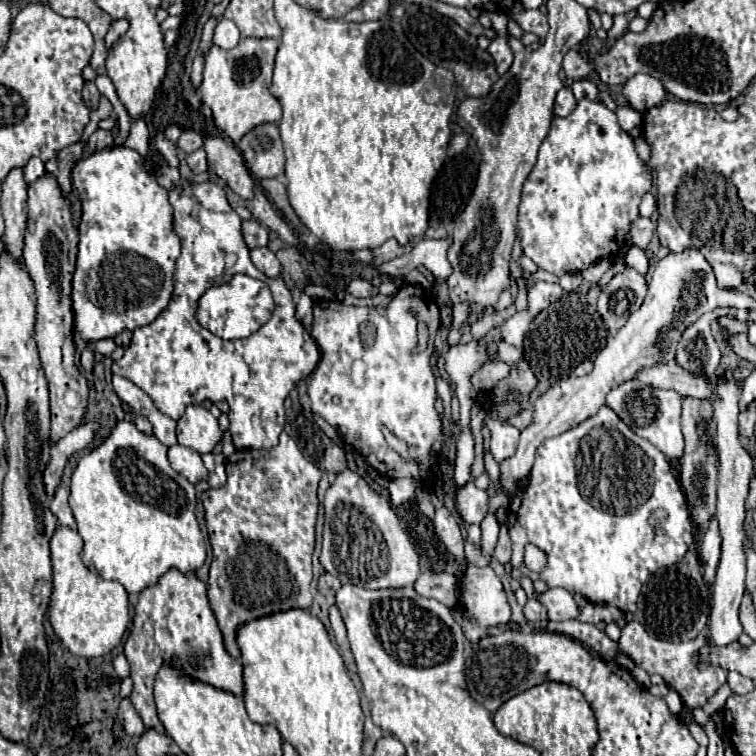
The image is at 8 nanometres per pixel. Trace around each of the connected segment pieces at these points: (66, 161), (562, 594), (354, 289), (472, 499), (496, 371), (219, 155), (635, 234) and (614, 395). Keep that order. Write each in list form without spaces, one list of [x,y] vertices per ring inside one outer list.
[[[77,142],[73,146],[63,148],[53,160],[45,164],[45,170],[57,178],[61,194],[65,198],[69,198],[71,194],[71,168],[81,160],[81,156],[83,156],[83,144]]]
[[[551,588],[537,598],[547,608],[549,620],[577,620],[579,616],[579,606],[573,600],[573,594],[565,588]]]
[[[363,278],[351,280],[351,282],[347,284],[347,292],[353,294],[353,296],[357,296],[357,298],[371,298],[371,296],[377,296],[377,288],[375,288],[371,282],[363,280]]]
[[[469,482],[463,490],[457,492],[457,512],[467,524],[481,524],[489,512],[489,496],[485,490],[479,490]]]
[[[492,343],[487,348],[487,359],[484,365],[471,377],[473,388],[477,392],[487,392],[495,387],[495,384],[507,376],[510,367],[504,362],[490,361],[491,353],[497,351],[497,344]]]
[[[209,136],[205,140],[205,150],[209,168],[215,168],[215,174],[225,180],[241,200],[251,200],[255,196],[253,178],[237,146],[225,136]]]
[[[637,218],[631,224],[631,232],[629,238],[635,246],[639,248],[647,248],[647,240],[651,240],[651,236],[655,234],[655,224],[651,218]]]
[[[633,378],[613,388],[607,394],[607,406],[641,438],[649,440],[669,460],[681,460],[683,456],[683,434],[681,434],[681,396],[675,390],[661,390]]]

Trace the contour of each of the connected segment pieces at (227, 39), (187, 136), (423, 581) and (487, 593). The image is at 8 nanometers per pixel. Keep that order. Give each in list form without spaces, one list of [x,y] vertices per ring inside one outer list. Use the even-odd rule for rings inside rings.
[[[221,18],[215,26],[215,32],[213,32],[213,44],[219,48],[235,48],[237,42],[239,42],[237,26],[231,20]]]
[[[183,130],[183,132],[181,132],[181,138],[177,140],[177,146],[179,146],[185,154],[191,154],[191,152],[195,152],[197,148],[203,146],[203,136],[197,134],[197,132],[193,132],[193,130]]]
[[[423,572],[415,582],[415,590],[421,596],[435,598],[449,608],[453,608],[459,600],[459,582],[453,574],[447,572]]]
[[[467,564],[465,576],[461,580],[461,606],[453,610],[453,618],[461,624],[463,634],[471,644],[477,644],[483,636],[487,636],[489,628],[495,628],[511,620],[511,608],[503,584],[489,564],[487,566]]]

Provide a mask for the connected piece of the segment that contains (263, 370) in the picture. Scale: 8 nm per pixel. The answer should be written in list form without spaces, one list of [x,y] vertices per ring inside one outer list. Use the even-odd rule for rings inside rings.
[[[181,178],[169,190],[169,204],[173,206],[173,228],[181,240],[181,256],[175,262],[173,296],[171,296],[169,306],[165,308],[165,312],[161,312],[155,322],[133,330],[131,344],[125,350],[123,358],[113,362],[113,372],[123,378],[129,378],[135,386],[139,386],[153,400],[153,404],[157,406],[159,412],[167,414],[173,420],[179,420],[183,416],[185,406],[191,402],[227,400],[229,422],[231,422],[229,432],[231,432],[235,448],[237,450],[245,450],[245,448],[271,450],[277,446],[279,434],[283,432],[283,424],[285,424],[283,400],[295,388],[295,384],[299,380],[303,380],[305,376],[309,376],[315,370],[317,360],[319,360],[319,348],[317,348],[315,340],[309,336],[309,332],[303,328],[303,324],[295,318],[295,302],[293,302],[291,292],[287,290],[283,278],[267,278],[263,272],[259,272],[249,258],[247,246],[245,246],[245,254],[243,254],[241,218],[227,204],[225,190],[221,186],[209,184],[209,182],[191,184]],[[227,254],[235,254],[235,268],[225,266]],[[235,274],[247,274],[251,278],[265,282],[275,298],[275,312],[273,312],[273,320],[263,324],[255,334],[227,344],[197,324],[195,306],[207,288],[225,284]]]

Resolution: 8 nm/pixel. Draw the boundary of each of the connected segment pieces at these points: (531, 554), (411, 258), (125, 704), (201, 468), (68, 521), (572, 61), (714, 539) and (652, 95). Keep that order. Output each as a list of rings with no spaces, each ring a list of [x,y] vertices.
[[[528,544],[528,558],[524,558],[526,566],[536,572],[543,570],[546,564],[546,554],[535,545]]]
[[[449,236],[447,238],[423,238],[419,244],[413,246],[411,252],[383,264],[379,270],[389,274],[389,276],[405,276],[407,272],[411,272],[417,266],[425,266],[437,280],[447,280],[453,272],[449,260],[447,260],[447,252],[449,252]]]
[[[129,698],[121,700],[121,706],[119,706],[119,720],[121,720],[125,732],[127,732],[129,736],[133,736],[133,738],[139,738],[139,736],[145,732],[145,726],[143,726],[139,714],[135,712],[133,704],[129,702]]]
[[[175,444],[169,448],[169,462],[173,470],[177,470],[181,476],[185,476],[191,484],[197,484],[201,480],[209,478],[209,472],[201,460],[201,454],[193,448]]]
[[[59,486],[59,490],[55,492],[55,498],[51,502],[51,512],[59,518],[61,526],[75,528],[75,518],[69,508],[69,490],[65,486]]]
[[[573,48],[573,50],[569,50],[569,52],[565,54],[565,58],[563,58],[563,70],[565,70],[565,74],[567,74],[569,80],[583,80],[583,78],[587,78],[591,66],[589,66],[589,62],[585,60],[585,56],[579,54],[579,52]]]
[[[717,518],[709,522],[709,528],[703,532],[703,542],[701,542],[701,562],[703,562],[703,578],[707,584],[713,584],[715,580],[715,570],[721,558],[721,532]]]
[[[637,74],[633,78],[629,78],[625,84],[623,84],[623,98],[627,100],[627,104],[645,114],[649,108],[661,104],[665,100],[667,92],[663,88],[663,84],[653,78],[653,76],[647,76],[647,74]]]

